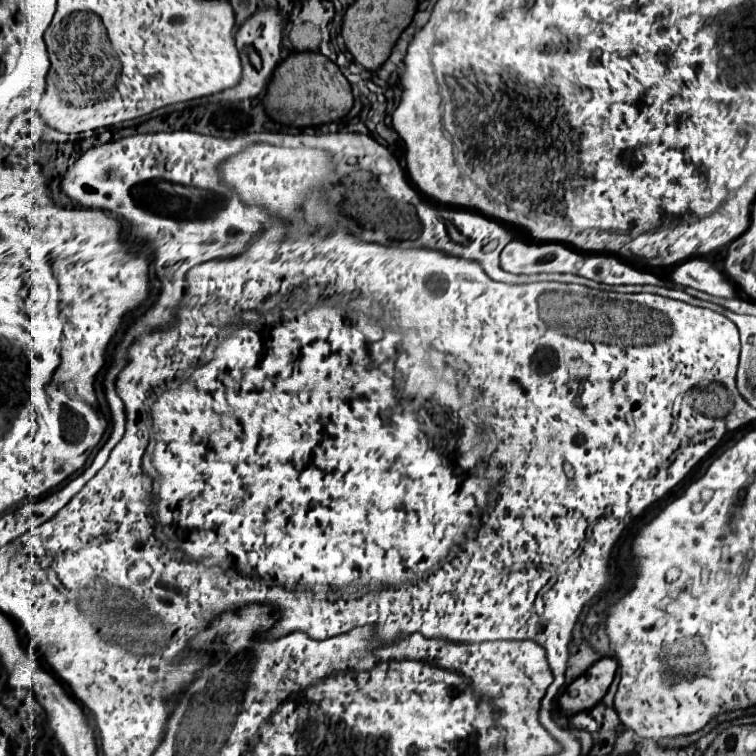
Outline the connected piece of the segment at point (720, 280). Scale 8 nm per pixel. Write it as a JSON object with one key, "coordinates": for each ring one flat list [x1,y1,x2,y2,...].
{"coordinates":[[691,258,673,268,671,280,681,286,703,290,711,296,735,296,735,286,707,260]]}

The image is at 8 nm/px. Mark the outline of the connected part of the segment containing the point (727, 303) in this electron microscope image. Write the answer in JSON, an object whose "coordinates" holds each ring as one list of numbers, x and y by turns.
{"coordinates":[[715,298,713,302,737,312,737,314,749,314,749,300,743,300,743,298]]}

